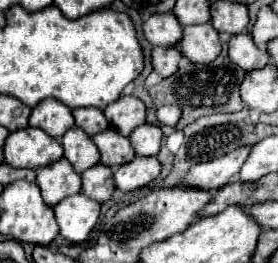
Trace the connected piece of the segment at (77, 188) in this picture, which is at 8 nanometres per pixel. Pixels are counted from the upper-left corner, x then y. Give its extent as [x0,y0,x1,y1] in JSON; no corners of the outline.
[37,158,81,206]

